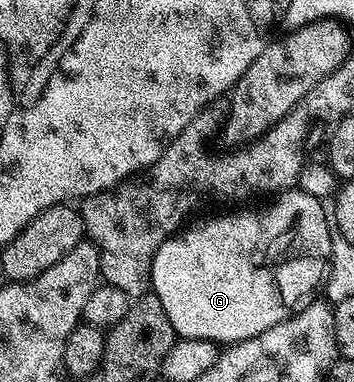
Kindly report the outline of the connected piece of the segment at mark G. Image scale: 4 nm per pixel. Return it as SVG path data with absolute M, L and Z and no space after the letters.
M298 189L282 192L270 200L268 207L259 207L256 211L239 211L243 209L231 209L228 215L219 215L216 219L207 219L196 227L188 226L178 233L171 235L157 249L153 257L153 269L151 270L150 290L161 301L161 309L165 309L165 317L173 325L176 336L181 339L208 339L216 345L230 345L240 343L249 337L257 337L257 333L265 333L265 329L273 329L281 321L293 317L301 309L305 309L313 301L315 290L320 290L325 276L329 270L331 261L331 236L333 234L332 224L329 222L329 211L325 208L324 200L317 197L309 197L309 193Z

